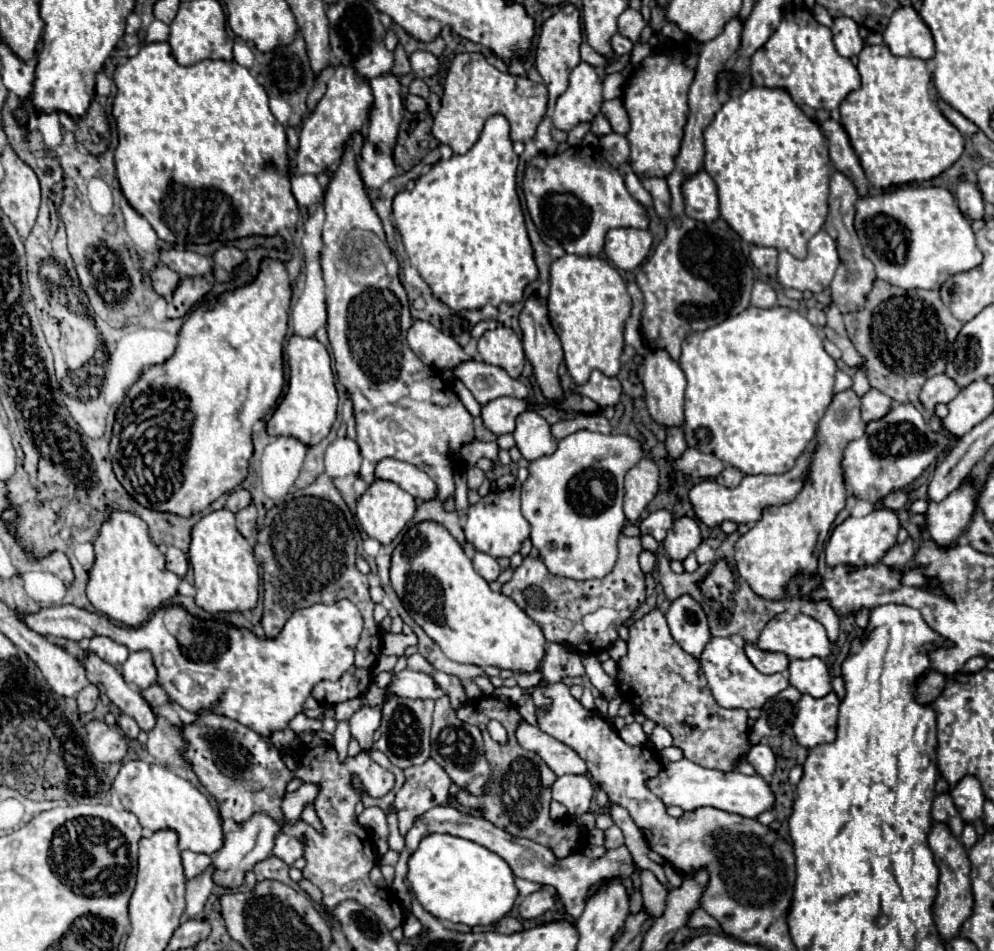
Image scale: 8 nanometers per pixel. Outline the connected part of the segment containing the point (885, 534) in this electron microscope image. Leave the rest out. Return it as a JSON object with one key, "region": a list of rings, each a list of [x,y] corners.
{"region":[[[876,508],[868,516],[862,518],[846,518],[840,526],[834,528],[828,546],[826,546],[826,562],[828,566],[836,564],[852,564],[852,566],[864,566],[864,564],[878,564],[884,554],[896,544],[900,522],[896,512],[888,508]]]}

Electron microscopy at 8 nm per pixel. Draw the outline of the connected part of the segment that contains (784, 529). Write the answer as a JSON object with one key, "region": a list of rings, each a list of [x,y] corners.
{"region":[[[842,390],[834,394],[834,400],[820,420],[814,436],[810,470],[804,478],[806,482],[802,492],[788,504],[768,506],[756,526],[736,542],[738,572],[758,596],[778,600],[784,594],[786,582],[796,574],[796,570],[816,572],[818,554],[824,550],[830,526],[846,502],[846,484],[840,472],[840,456],[848,442],[864,436],[864,428],[866,424],[860,418],[860,398],[856,392]]]}

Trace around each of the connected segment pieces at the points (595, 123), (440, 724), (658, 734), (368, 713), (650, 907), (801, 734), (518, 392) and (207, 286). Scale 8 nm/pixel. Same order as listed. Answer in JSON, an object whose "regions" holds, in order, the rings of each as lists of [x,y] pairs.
{"regions":[[[[598,114],[598,116],[592,120],[592,128],[590,128],[590,132],[592,132],[592,134],[596,134],[596,136],[610,134],[610,132],[612,132],[612,128],[610,128],[610,122],[606,120],[606,116]]],[[[446,694],[436,700],[434,724],[432,724],[432,758],[446,770],[450,780],[460,790],[466,790],[472,796],[486,794],[486,786],[490,784],[492,770],[490,770],[488,760],[484,758],[482,734],[476,726],[466,724],[456,718],[456,712],[450,706],[450,698]]],[[[658,724],[654,726],[650,740],[652,740],[652,744],[654,744],[656,750],[664,750],[664,748],[672,746],[672,736],[670,736],[670,732],[668,732],[664,726],[658,726]]],[[[362,706],[354,716],[348,720],[350,722],[350,734],[354,740],[358,740],[360,748],[370,750],[374,740],[374,732],[378,730],[382,720],[382,706]]],[[[642,870],[640,872],[640,880],[642,880],[642,898],[644,898],[644,912],[650,916],[650,918],[660,918],[666,910],[666,888],[656,880],[656,876],[648,870]]],[[[834,692],[824,698],[804,694],[798,702],[798,714],[792,724],[798,744],[812,750],[818,744],[832,742],[836,738],[838,706],[840,702]]],[[[470,360],[460,364],[454,370],[454,376],[462,380],[462,384],[472,392],[476,402],[480,406],[500,398],[500,396],[510,396],[510,398],[526,398],[528,388],[520,382],[510,378],[502,368],[490,366],[478,360]]],[[[184,278],[180,280],[172,302],[168,304],[168,318],[182,318],[190,312],[190,308],[200,302],[208,292],[212,290],[212,284],[206,278]]]]}

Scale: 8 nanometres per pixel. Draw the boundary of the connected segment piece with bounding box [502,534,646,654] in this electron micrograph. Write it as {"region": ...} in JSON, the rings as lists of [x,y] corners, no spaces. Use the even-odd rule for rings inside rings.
{"region":[[[620,534],[616,566],[608,576],[600,580],[598,578],[572,580],[572,578],[554,576],[548,572],[540,556],[538,558],[526,556],[524,562],[514,570],[514,576],[506,584],[502,584],[502,592],[510,596],[542,628],[548,642],[560,642],[578,652],[600,654],[618,638],[618,626],[624,622],[624,618],[628,620],[646,598],[646,580],[638,564],[640,550],[642,550],[640,538],[628,538]],[[560,588],[562,588],[562,594],[560,594]],[[574,588],[588,588],[588,590],[574,590]],[[598,608],[612,608],[614,612],[618,612],[616,626],[606,628],[604,632],[588,632],[584,628],[584,616],[596,612]]]}

